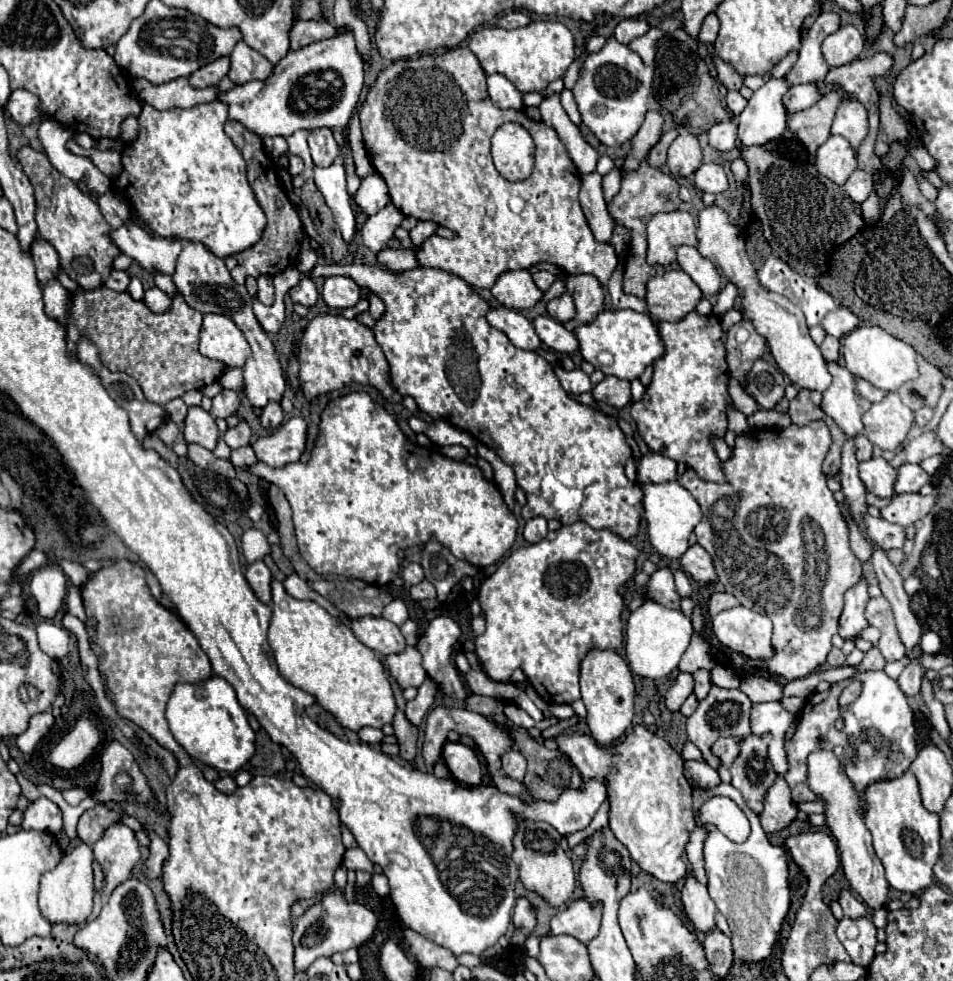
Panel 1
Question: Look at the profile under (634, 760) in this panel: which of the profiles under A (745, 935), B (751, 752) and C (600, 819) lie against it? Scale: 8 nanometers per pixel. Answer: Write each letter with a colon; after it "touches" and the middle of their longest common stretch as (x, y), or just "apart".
A: touches (692, 800)
B: apart
C: touches (608, 812)

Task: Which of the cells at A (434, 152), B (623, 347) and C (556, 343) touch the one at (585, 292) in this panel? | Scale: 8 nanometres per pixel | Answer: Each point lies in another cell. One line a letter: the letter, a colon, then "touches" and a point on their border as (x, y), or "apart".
A: touches (591, 274)
B: touches (589, 321)
C: touches (565, 327)

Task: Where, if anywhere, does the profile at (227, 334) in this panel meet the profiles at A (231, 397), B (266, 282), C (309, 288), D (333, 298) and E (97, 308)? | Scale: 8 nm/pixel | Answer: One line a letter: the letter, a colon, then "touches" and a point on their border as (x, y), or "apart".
A: apart
B: apart
C: apart
D: apart
E: touches (201, 353)

